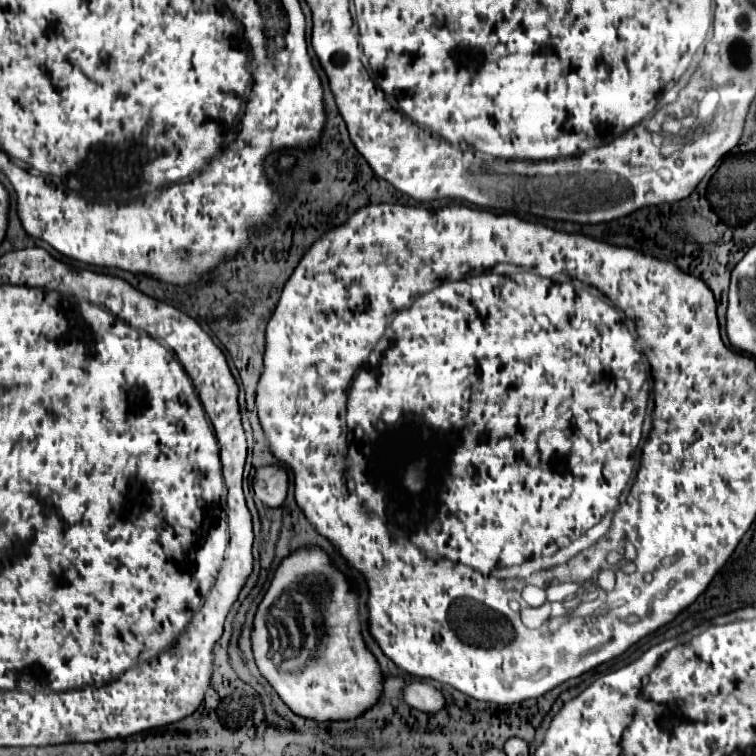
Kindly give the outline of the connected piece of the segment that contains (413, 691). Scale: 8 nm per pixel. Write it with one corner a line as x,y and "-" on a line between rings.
415,682
405,688
405,702
421,712
439,712
445,706
443,694
425,682

